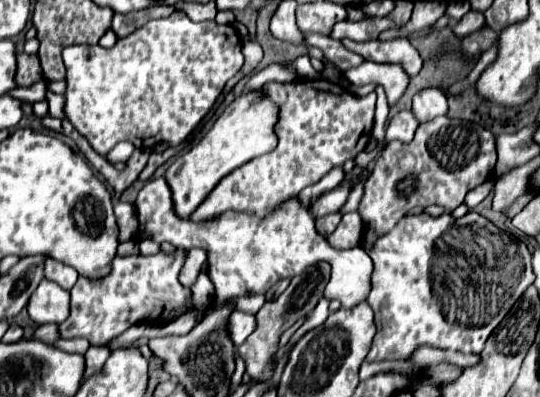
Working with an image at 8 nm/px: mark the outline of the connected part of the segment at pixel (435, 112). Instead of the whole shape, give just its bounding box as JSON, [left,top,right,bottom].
[413,87,449,123]

